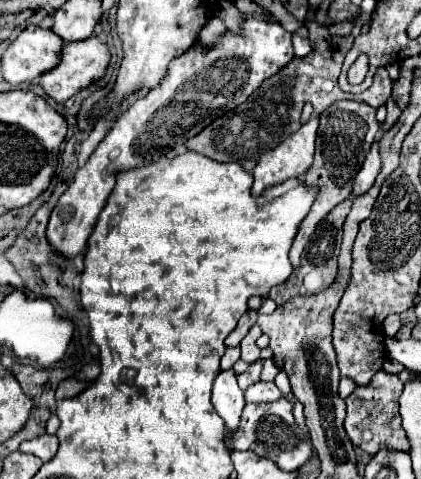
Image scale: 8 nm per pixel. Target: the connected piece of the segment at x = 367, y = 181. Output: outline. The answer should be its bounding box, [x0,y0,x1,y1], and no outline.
[353,140,381,194]

